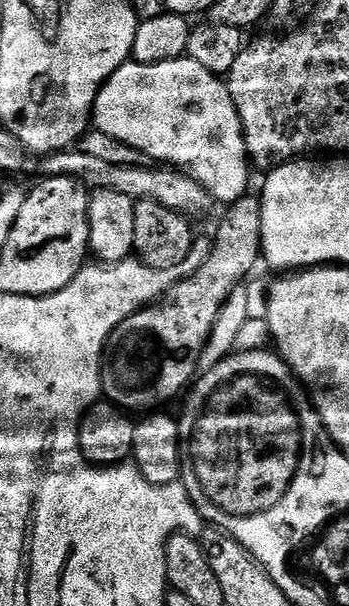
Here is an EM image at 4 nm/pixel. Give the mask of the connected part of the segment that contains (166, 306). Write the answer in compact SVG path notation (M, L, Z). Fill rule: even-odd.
M248 193L226 204L227 212L219 223L215 243L213 239L207 254L202 256L203 264L188 279L180 283L178 280L158 305L133 313L111 334L103 361L106 402L127 413L151 413L188 390L200 370L203 350L227 298L251 275L255 262L260 262L263 246L259 236L259 200L258 194Z

